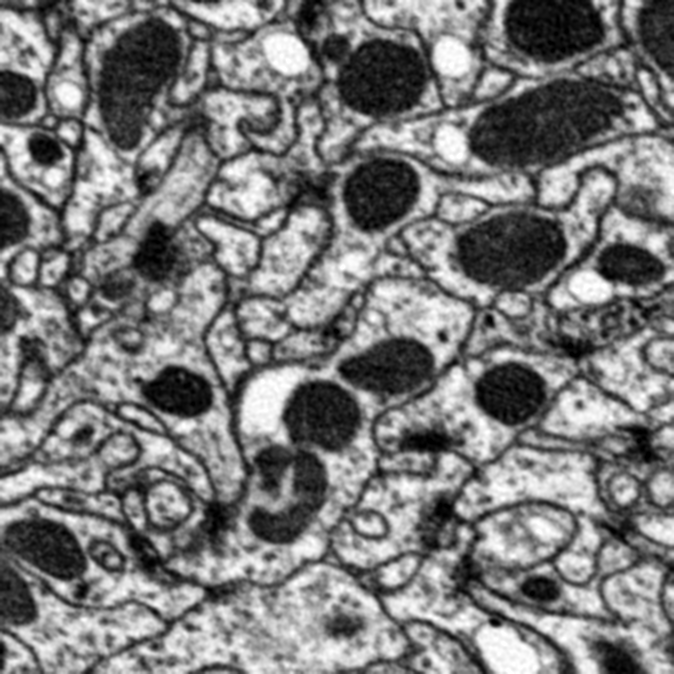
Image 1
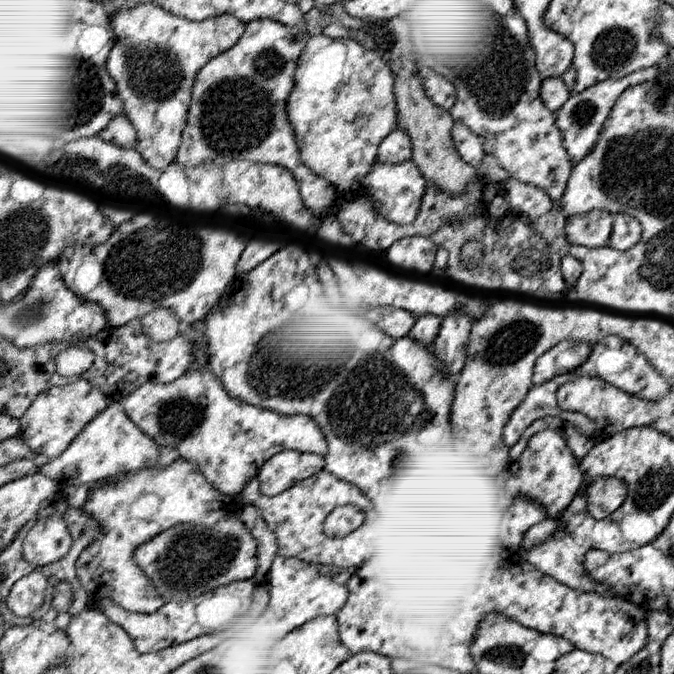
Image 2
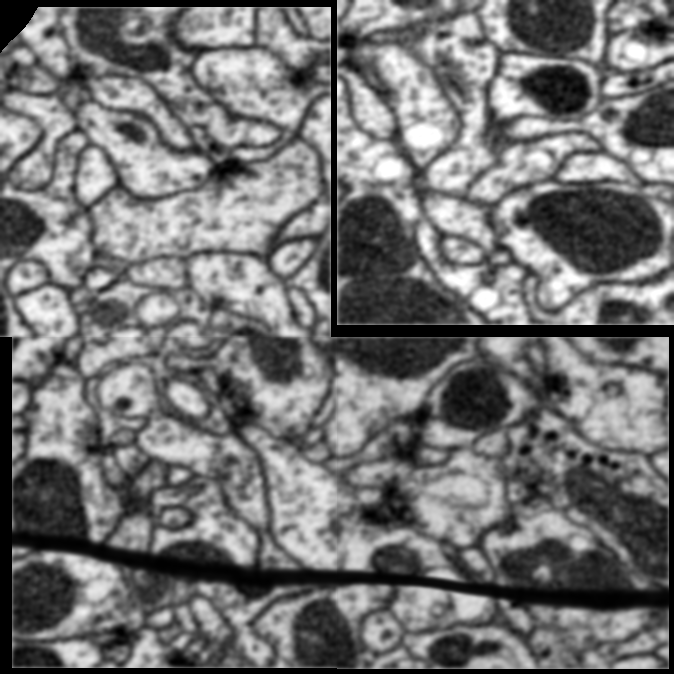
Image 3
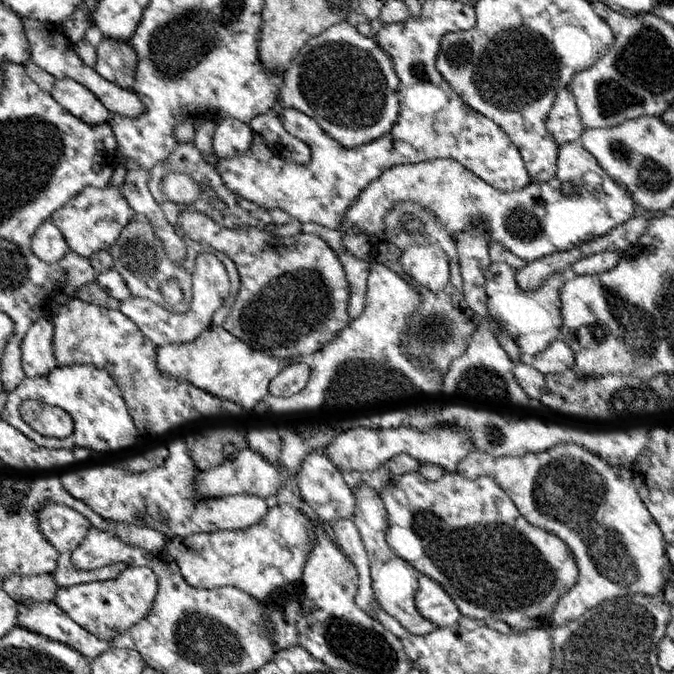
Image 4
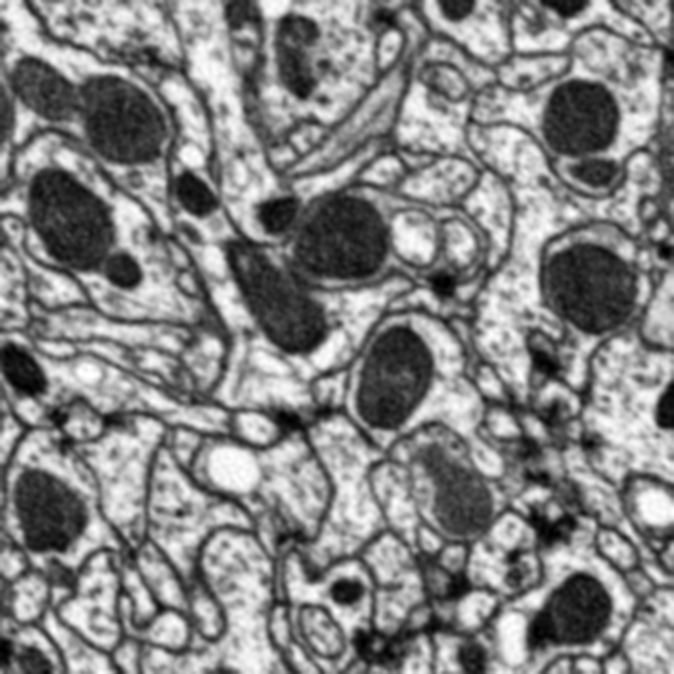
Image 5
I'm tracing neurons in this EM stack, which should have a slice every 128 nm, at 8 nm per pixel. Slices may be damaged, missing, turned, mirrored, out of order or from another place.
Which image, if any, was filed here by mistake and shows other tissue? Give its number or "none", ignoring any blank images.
none

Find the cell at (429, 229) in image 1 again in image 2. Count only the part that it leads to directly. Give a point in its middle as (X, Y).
(159, 257)

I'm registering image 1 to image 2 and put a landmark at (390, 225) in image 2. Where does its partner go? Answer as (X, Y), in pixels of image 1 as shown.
(252, 216)

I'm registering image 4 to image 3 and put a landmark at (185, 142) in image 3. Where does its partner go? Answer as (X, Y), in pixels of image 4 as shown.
(99, 443)

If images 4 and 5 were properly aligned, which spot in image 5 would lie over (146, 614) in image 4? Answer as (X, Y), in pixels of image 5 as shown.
(78, 569)

